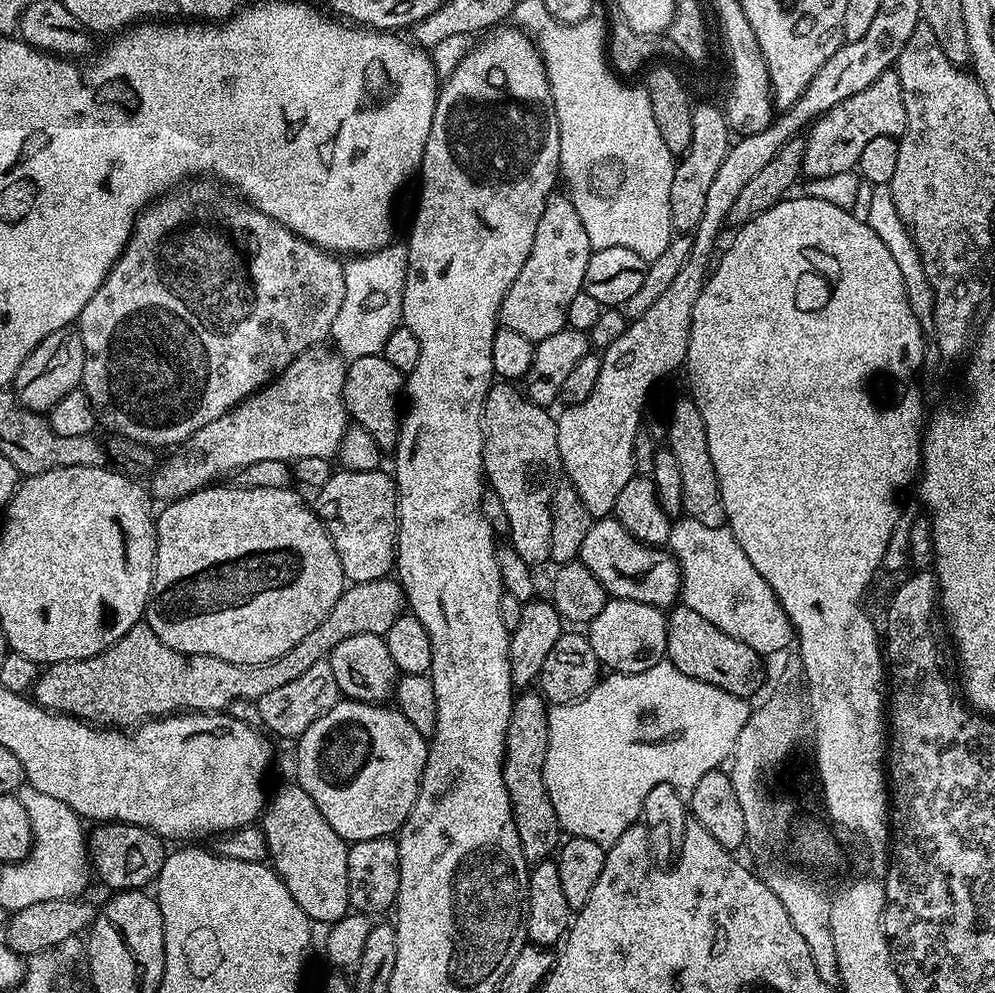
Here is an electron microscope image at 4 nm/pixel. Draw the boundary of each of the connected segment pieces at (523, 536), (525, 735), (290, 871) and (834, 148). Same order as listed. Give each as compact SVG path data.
M496 382L484 403L484 474L491 491L502 498L510 518L507 539L522 562L533 566L550 560L552 496L562 476L553 413L534 403L515 383Z
M524 690L512 701L510 726L504 743L504 781L510 794L514 822L522 842L524 856L530 862L547 860L560 848L562 829L558 814L554 814L554 802L546 794L544 763L548 745L548 709L543 695L536 690Z
M291 782L285 788L280 788L276 792L276 797L267 801L266 807L262 813L262 827L264 837L268 846L271 867L276 869L280 876L280 881L290 890L294 902L302 906L302 910L307 914L309 920L317 925L331 926L349 915L350 905L348 902L348 849L349 845L322 818L322 810L314 806L314 798L302 790L299 783Z
M895 70L878 74L866 90L858 90L854 98L838 102L825 116L820 117L807 129L804 140L803 175L808 180L830 178L830 174L853 171L862 158L862 150L873 138L900 137L906 130L906 102L902 82Z

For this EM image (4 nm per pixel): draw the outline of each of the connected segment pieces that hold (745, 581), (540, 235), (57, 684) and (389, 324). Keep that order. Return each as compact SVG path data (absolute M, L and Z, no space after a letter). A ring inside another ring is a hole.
M681 515L672 521L666 548L680 564L679 599L683 607L702 614L706 622L714 622L722 634L746 642L761 658L772 656L793 643L792 624L778 602L776 591L754 570L750 558L738 546L738 538L734 538L728 527L702 526L702 522Z
M568 195L549 196L542 210L542 218L538 218L538 230L534 230L530 258L526 258L522 270L518 270L518 278L514 278L502 302L499 323L510 330L518 330L518 334L534 342L550 338L550 334L558 334L558 330L565 328L568 323L566 310L570 310L574 294L581 292L584 287L586 266L593 251L590 238L586 238L582 218L578 218L578 210L574 210Z
M385 578L361 584L349 583L338 598L338 602L334 602L334 610L330 610L330 614L326 614L326 618L318 622L318 627L310 630L310 634L306 634L306 638L302 638L302 642L298 642L294 650L282 654L282 658L274 658L270 662L261 664L235 664L213 656L191 656L179 652L166 646L166 642L162 642L162 638L158 638L158 634L150 630L147 622L141 622L130 626L130 630L126 630L126 634L122 634L122 638L118 638L118 642L114 642L105 652L85 660L67 660L47 665L37 675L34 699L36 703L49 708L51 712L77 716L90 724L111 726L116 730L132 730L149 720L182 712L223 712L236 700L258 701L262 698L262 694L270 694L270 690L278 690L278 686L284 686L286 682L300 678L302 674L306 674L306 670L310 670L310 666L314 666L314 662L327 660L332 648L346 638L358 634L374 634L383 638L405 608L404 590L395 579Z
M393 242L376 252L356 254L344 264L346 294L342 310L334 318L330 337L335 351L351 362L367 356L379 356L386 346L386 338L402 324L402 294L406 282L408 250L403 243Z

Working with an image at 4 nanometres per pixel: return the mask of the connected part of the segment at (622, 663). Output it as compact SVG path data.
M610 598L606 606L602 606L598 618L586 626L586 635L594 654L609 673L621 676L638 674L665 659L668 650L668 617L661 609L646 602Z

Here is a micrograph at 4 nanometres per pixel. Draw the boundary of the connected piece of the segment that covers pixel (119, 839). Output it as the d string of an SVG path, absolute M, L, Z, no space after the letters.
M100 822L93 828L96 829L93 832L91 829L86 843L91 867L95 875L96 872L100 875L102 883L109 884L112 890L144 890L155 881L166 855L166 844L161 837L155 832L147 832L142 826L119 822Z

